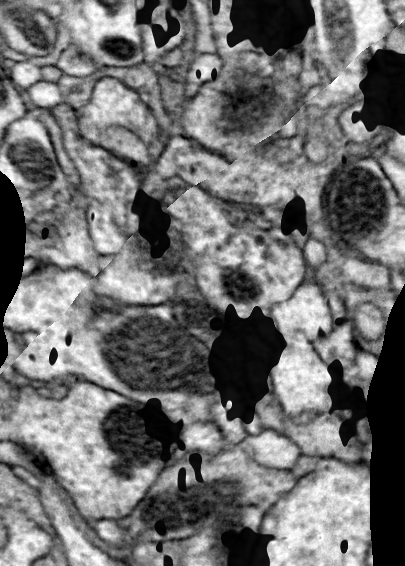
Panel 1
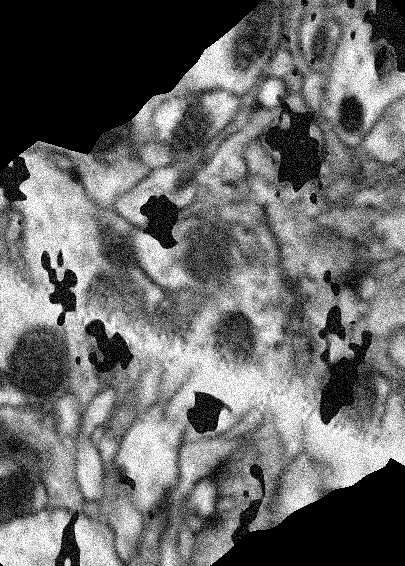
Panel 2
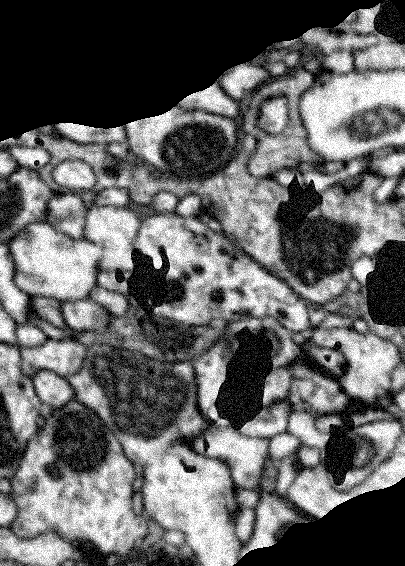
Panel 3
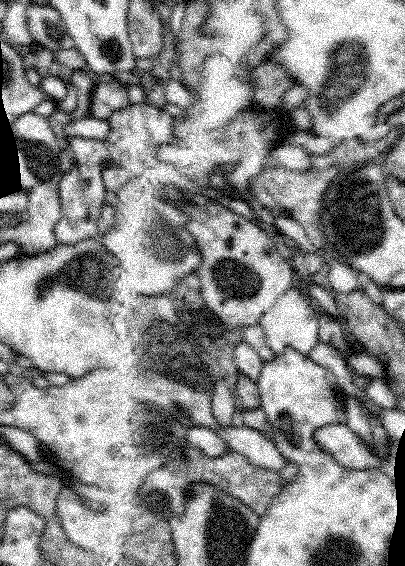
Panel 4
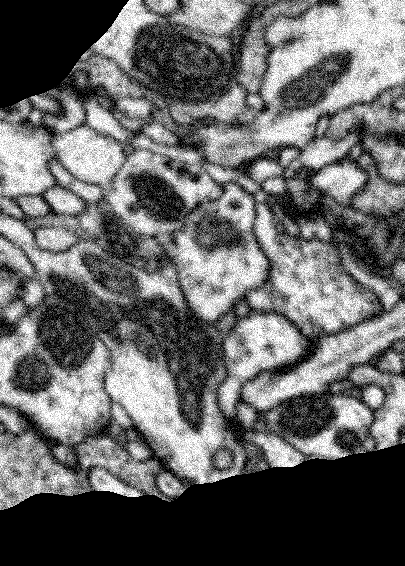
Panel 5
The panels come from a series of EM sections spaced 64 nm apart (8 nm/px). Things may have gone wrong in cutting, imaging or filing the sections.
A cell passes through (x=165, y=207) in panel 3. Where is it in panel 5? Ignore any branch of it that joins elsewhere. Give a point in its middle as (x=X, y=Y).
(x=131, y=109)

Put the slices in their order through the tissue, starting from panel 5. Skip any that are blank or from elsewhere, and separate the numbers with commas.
5, 4, 2, 1, 3

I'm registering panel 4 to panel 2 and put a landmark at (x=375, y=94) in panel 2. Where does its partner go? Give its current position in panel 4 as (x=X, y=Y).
(x=114, y=22)

